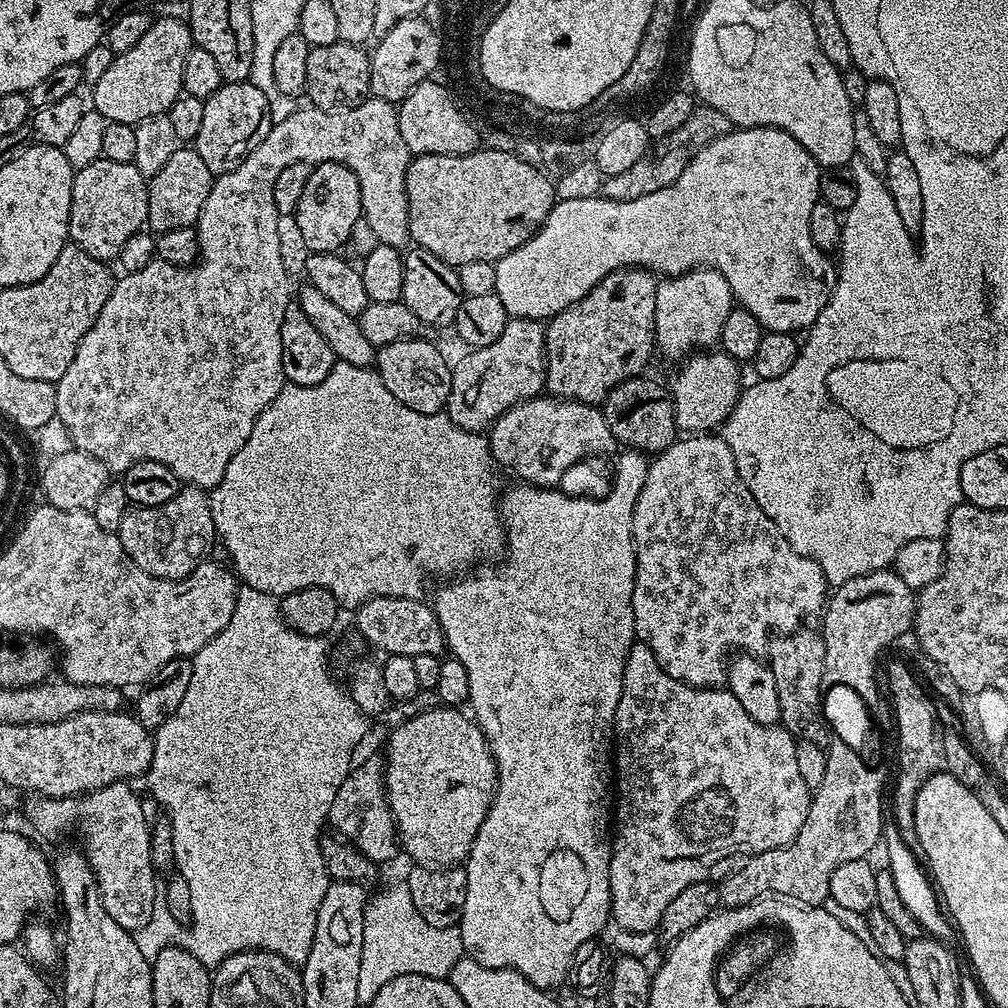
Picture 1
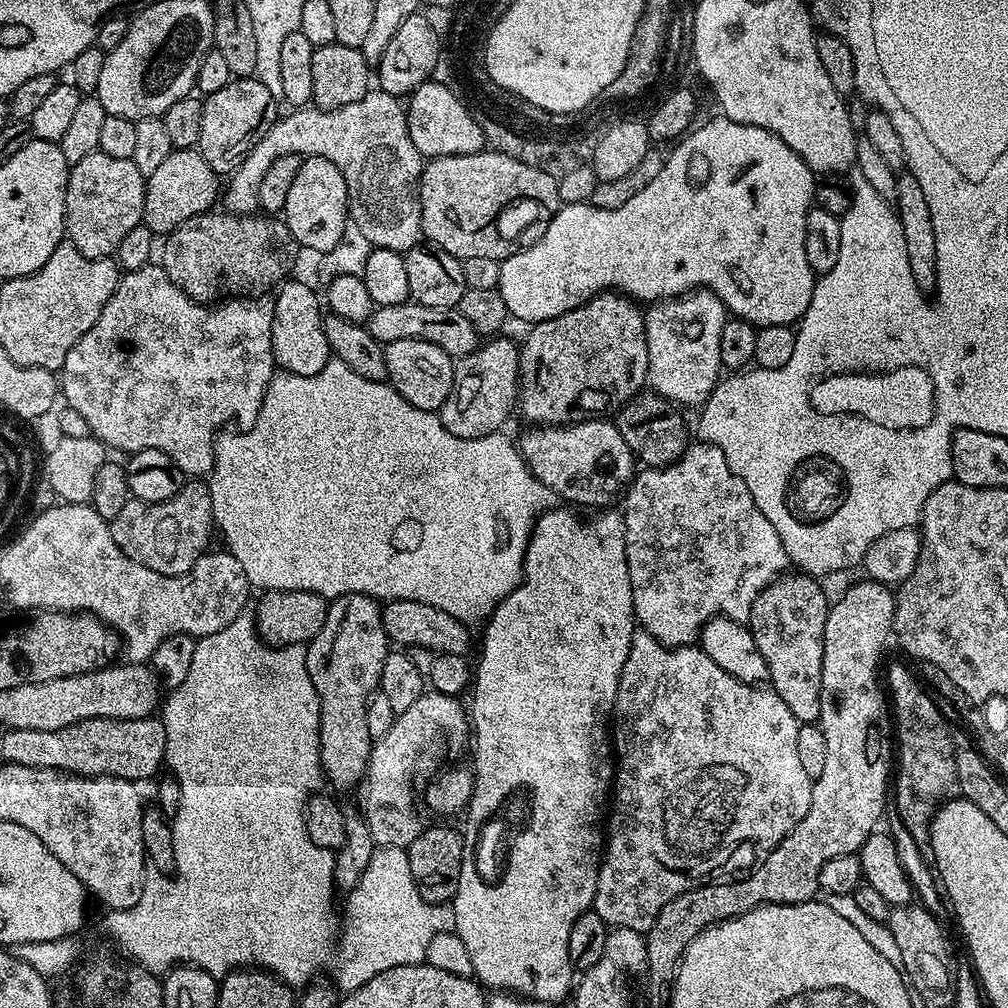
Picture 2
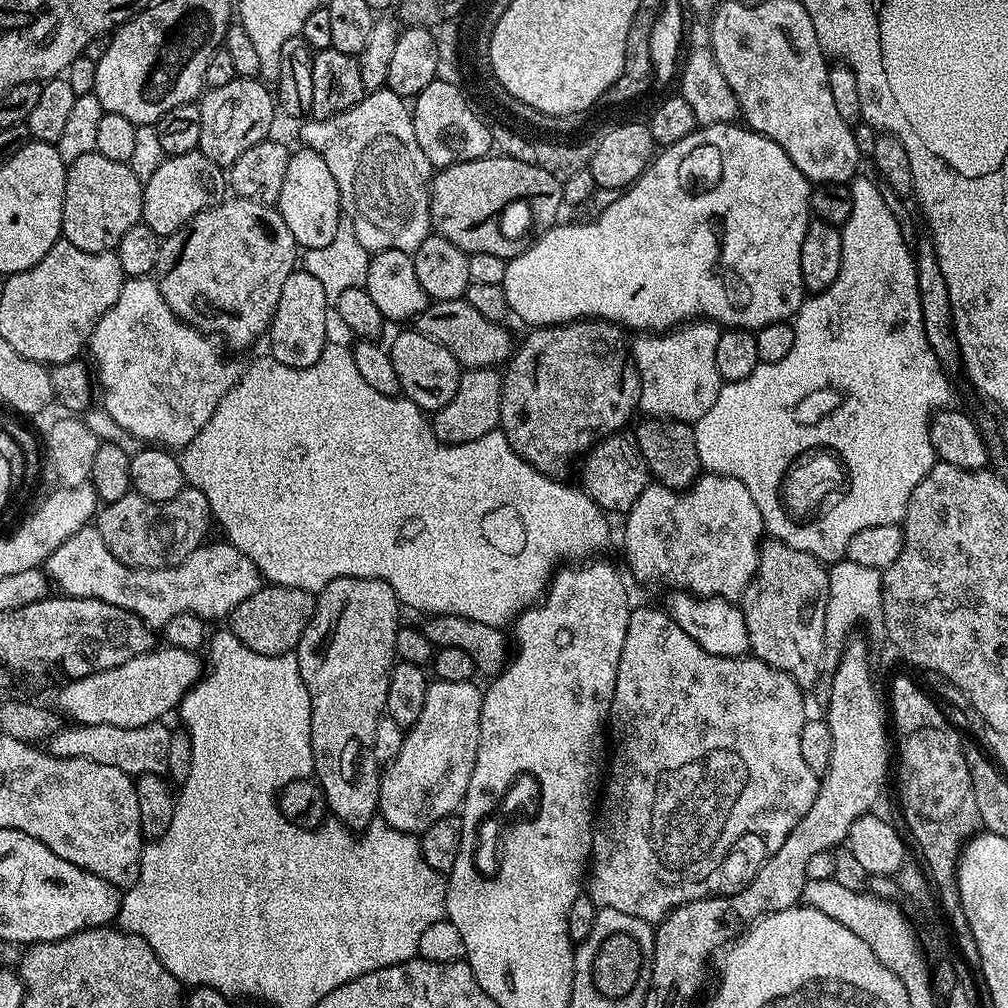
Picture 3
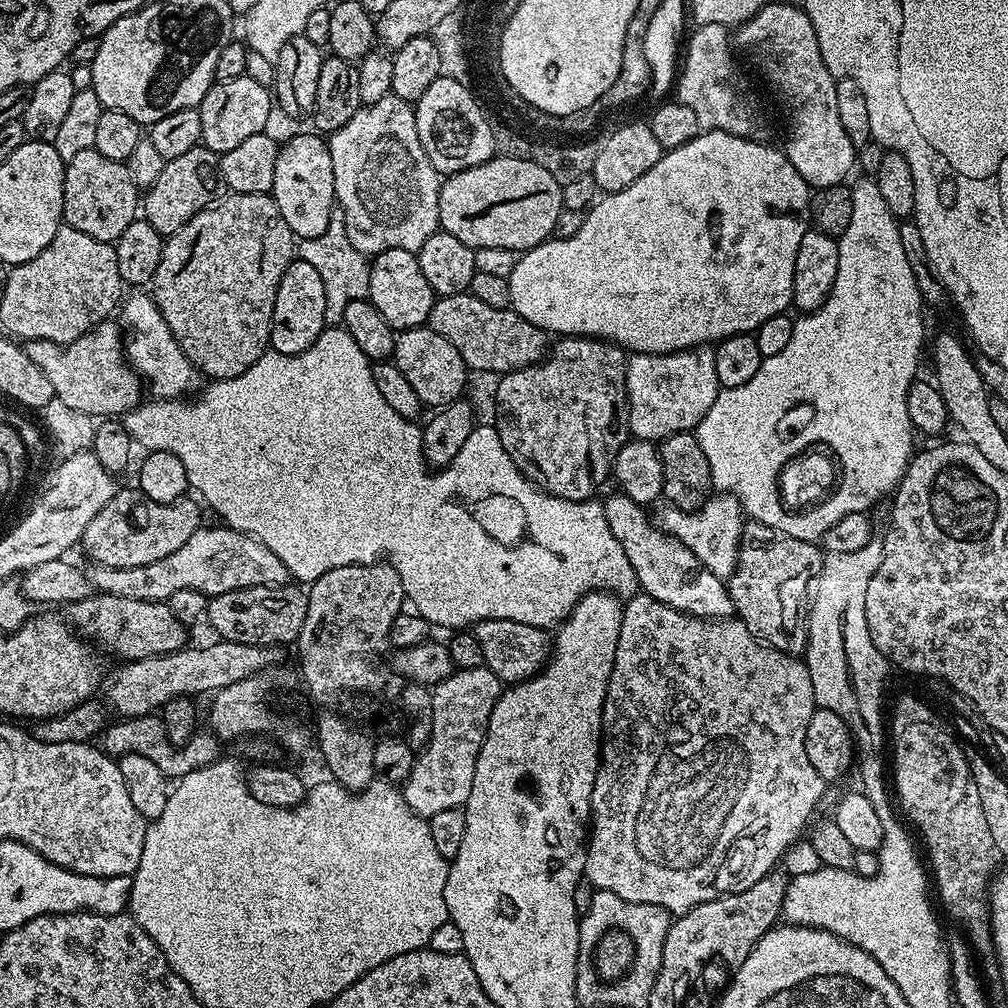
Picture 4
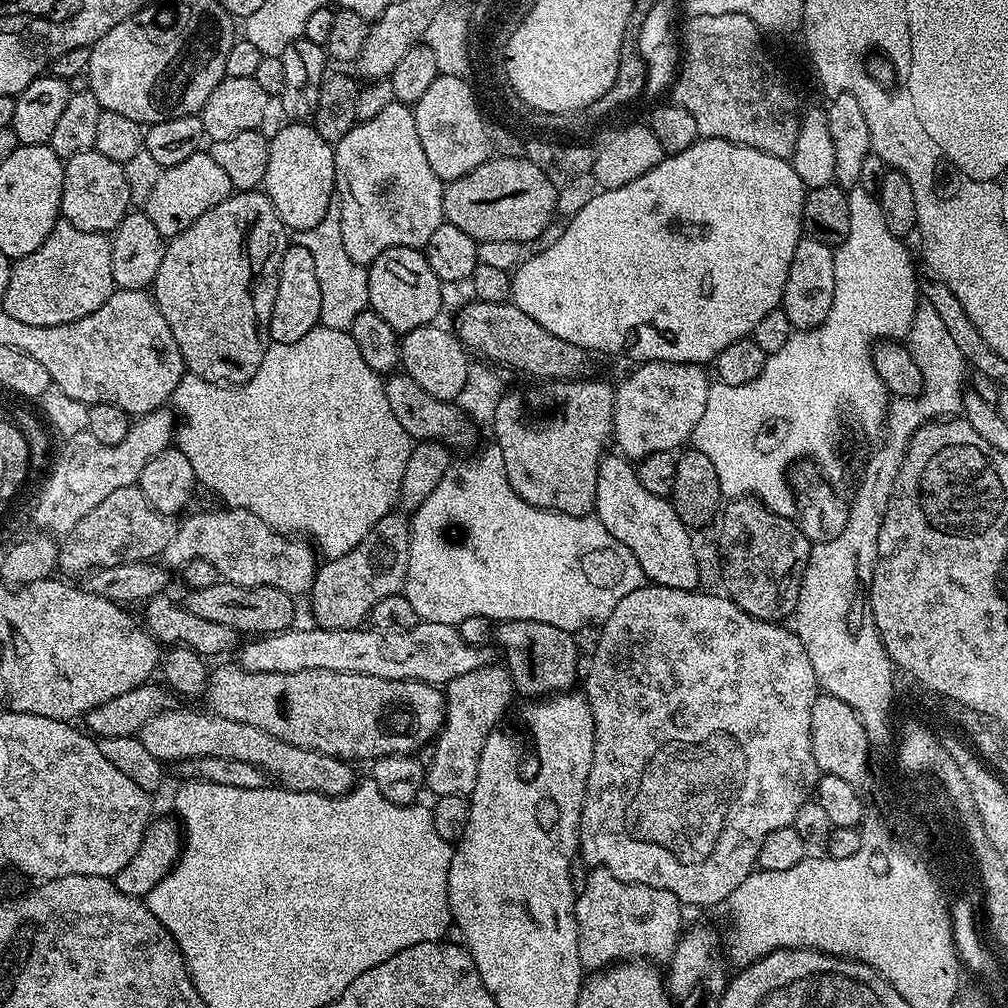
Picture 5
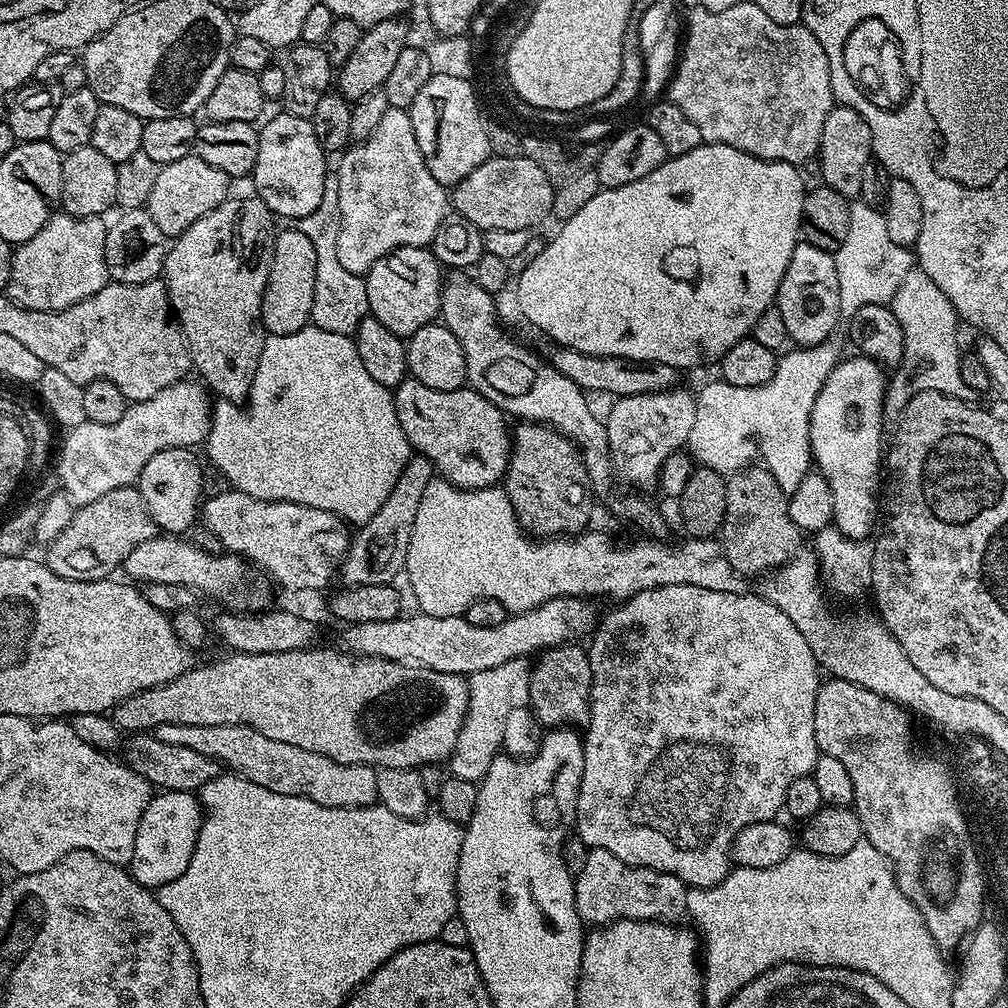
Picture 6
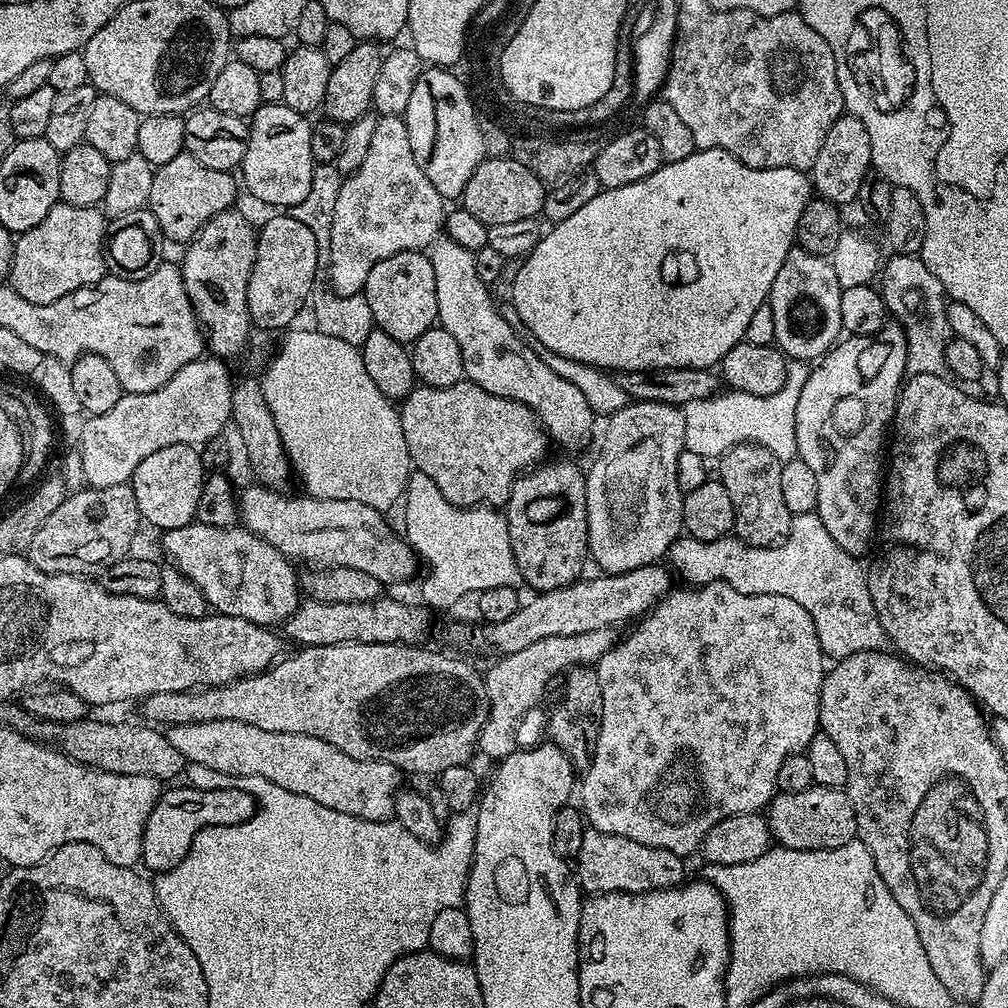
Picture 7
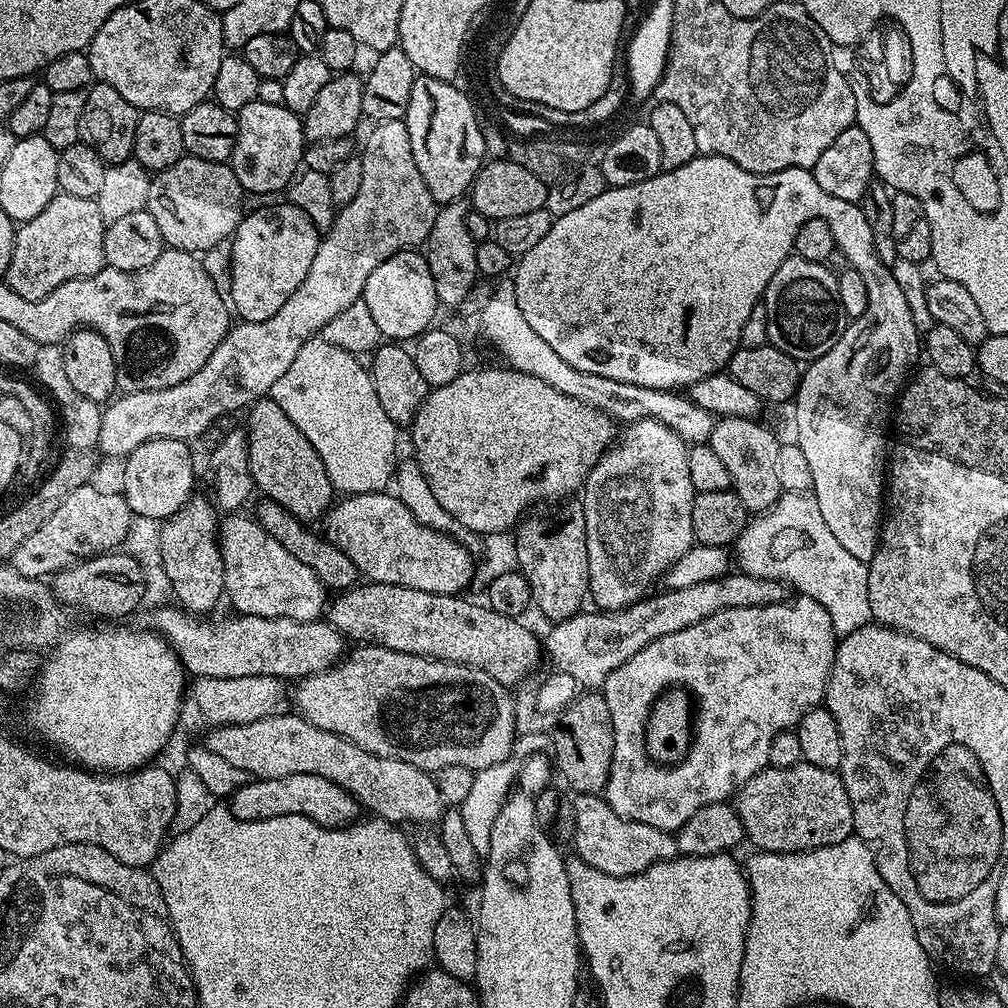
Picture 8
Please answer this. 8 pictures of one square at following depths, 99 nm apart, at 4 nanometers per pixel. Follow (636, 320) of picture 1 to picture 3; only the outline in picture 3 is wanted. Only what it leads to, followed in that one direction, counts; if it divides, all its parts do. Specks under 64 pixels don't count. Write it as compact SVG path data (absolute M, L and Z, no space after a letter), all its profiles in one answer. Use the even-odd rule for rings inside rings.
M571 320L568 324L549 324L547 326L536 326L524 341L519 341L518 347L513 351L506 367L502 372L502 406L500 407L499 431L506 434L510 446L526 462L530 462L538 471L548 476L559 477L560 472L568 468L568 463L577 456L583 457L592 445L604 437L612 435L629 427L628 419L632 411L637 411L640 402L640 379L636 364L632 360L632 350L629 344L630 336L619 324L611 324L608 320Z

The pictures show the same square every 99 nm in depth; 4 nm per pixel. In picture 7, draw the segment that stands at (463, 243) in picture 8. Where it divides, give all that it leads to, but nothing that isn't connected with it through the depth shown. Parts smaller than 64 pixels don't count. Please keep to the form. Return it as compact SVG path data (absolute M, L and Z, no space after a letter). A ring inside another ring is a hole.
M446 234L433 240L427 253L434 266L434 294L438 294L436 318L439 327L447 330L462 349L465 377L490 394L522 402L555 443L557 440L568 452L582 451L591 442L592 427L598 423L590 402L586 402L582 390L578 390L574 382L566 382L566 378L554 374L554 370L546 366L543 355L516 333L517 325L506 319L489 285L478 278L475 257L475 252L458 246L458 242Z

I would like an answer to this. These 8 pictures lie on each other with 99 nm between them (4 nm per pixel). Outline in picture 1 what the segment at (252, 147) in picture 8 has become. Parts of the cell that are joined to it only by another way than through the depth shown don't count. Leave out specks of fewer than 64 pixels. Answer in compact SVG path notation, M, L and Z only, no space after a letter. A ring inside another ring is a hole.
M321 160L313 167L310 179L298 198L294 223L309 253L335 252L349 243L354 224L362 216L362 192L358 178L333 160Z

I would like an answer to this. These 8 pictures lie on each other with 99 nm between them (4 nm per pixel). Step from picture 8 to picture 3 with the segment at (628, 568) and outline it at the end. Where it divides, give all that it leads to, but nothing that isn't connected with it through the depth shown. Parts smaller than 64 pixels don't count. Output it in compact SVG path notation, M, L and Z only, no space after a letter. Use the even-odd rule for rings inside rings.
M703 318L659 334L640 334L631 341L632 360L640 379L639 411L658 420L695 422L714 406L722 383L718 374L721 325Z

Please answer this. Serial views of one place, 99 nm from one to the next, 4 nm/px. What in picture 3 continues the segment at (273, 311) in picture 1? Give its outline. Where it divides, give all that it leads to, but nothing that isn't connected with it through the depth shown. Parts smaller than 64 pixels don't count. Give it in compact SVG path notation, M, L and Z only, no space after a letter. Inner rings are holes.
M385 86L377 92L365 94L354 106L350 106L348 112L334 114L334 118L325 120L308 118L300 128L303 147L314 149L328 160L330 174L334 174L338 182L343 215L353 222L354 234L369 254L382 250L415 253L419 244L433 231L430 189L434 169L426 154L422 154L422 146L418 146L412 113L409 105L404 104L407 104L405 97L394 94ZM146 276L125 279L118 302L102 314L86 348L89 353L92 351L91 363L95 379L99 382L98 396L104 399L102 407L105 412L137 441L168 450L183 450L200 433L202 426L210 422L222 398L226 398L242 375L242 364L227 356L229 353L225 345L209 333L191 328L185 320L177 318L174 310L166 306L159 283Z

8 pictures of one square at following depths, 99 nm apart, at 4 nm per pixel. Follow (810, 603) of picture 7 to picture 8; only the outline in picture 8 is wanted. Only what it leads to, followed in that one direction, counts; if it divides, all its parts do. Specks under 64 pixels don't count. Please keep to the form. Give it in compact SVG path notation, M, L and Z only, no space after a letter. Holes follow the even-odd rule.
M781 491L776 505L744 527L734 545L734 560L740 563L739 571L748 576L778 580L789 589L796 588L792 590L799 595L814 598L830 614L830 622L841 637L872 620L868 565L854 558L834 538L811 491Z

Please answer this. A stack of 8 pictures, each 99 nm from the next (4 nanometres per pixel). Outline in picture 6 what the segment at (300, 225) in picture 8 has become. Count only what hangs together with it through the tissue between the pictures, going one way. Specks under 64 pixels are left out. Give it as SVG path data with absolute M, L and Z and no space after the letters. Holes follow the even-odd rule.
M288 226L285 232L284 229L277 231L268 285L260 307L265 333L281 336L309 327L312 318L311 307L314 305L314 278L315 252L310 238L296 226Z

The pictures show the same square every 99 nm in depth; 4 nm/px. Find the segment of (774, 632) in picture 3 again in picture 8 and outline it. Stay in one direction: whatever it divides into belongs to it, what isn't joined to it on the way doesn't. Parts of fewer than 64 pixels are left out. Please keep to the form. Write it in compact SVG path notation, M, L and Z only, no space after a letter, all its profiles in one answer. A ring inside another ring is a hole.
M721 416L713 423L708 444L730 470L732 488L749 513L763 514L776 505L781 494L778 482L778 450L782 443L759 419L751 416Z

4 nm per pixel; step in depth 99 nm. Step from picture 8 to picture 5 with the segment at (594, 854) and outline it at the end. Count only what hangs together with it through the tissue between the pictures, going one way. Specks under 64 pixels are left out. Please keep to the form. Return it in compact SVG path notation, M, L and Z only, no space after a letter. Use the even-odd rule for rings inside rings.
M592 868L585 889L577 895L575 902L581 965L593 972L614 963L633 960L667 963L676 952L684 930L682 911L683 904L670 891L645 884L624 883L605 868Z

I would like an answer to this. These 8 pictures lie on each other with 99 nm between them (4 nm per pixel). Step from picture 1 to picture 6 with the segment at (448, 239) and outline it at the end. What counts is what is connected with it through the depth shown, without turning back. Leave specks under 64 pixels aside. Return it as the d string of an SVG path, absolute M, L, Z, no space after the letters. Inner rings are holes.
M523 154L513 156L493 155L478 170L466 174L460 184L455 185L450 192L451 207L462 218L470 218L474 226L478 226L481 232L490 230L532 230L535 224L540 224L544 219L552 216L552 193L553 189L546 172L538 166L538 162L530 162Z

